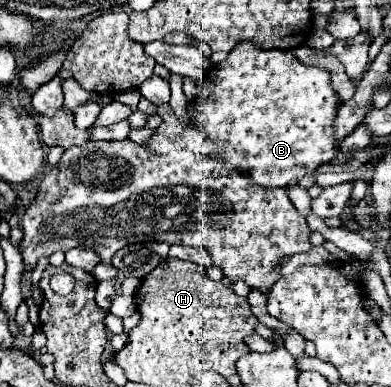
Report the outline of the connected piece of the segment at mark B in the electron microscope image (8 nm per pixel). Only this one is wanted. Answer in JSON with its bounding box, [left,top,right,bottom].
[197,42,339,188]

